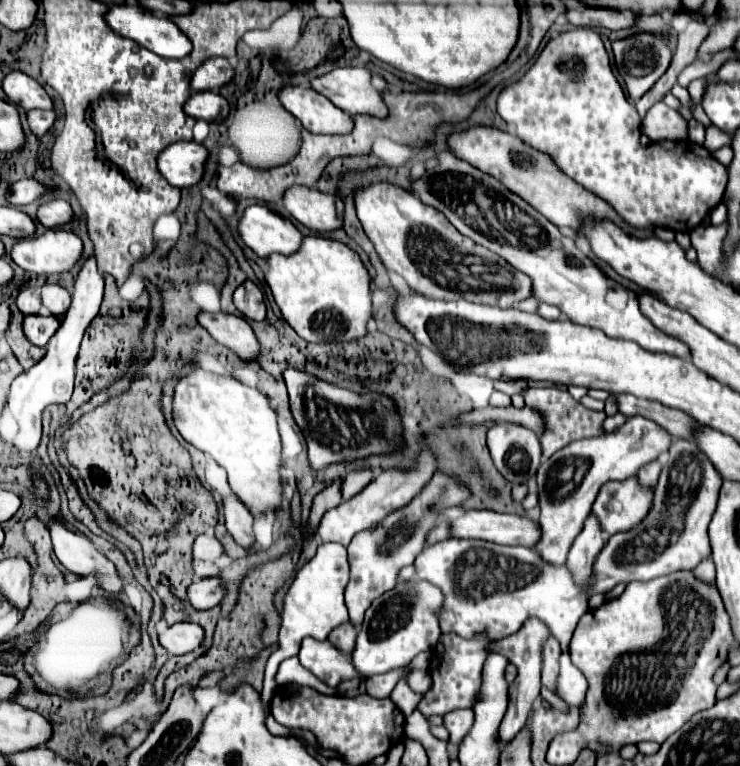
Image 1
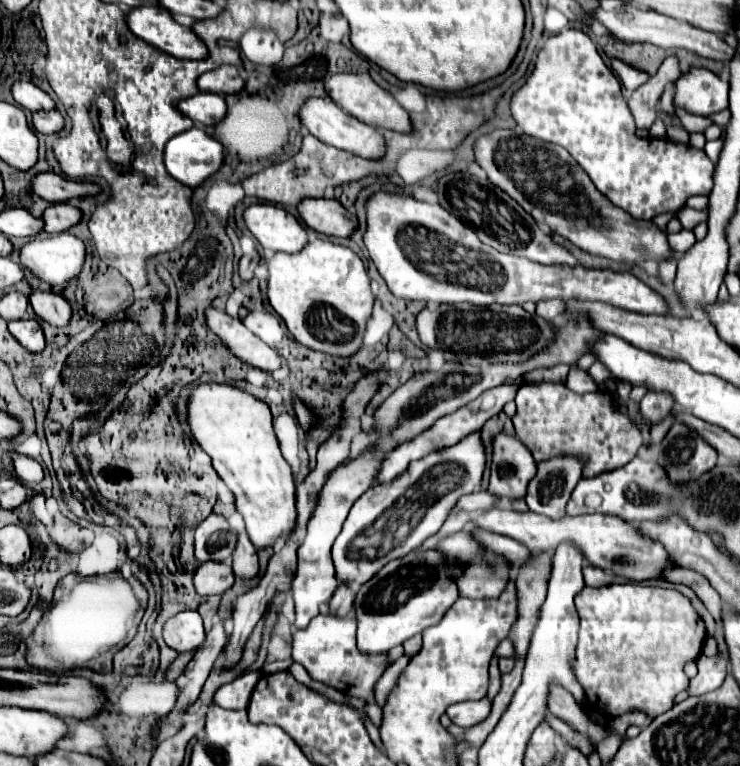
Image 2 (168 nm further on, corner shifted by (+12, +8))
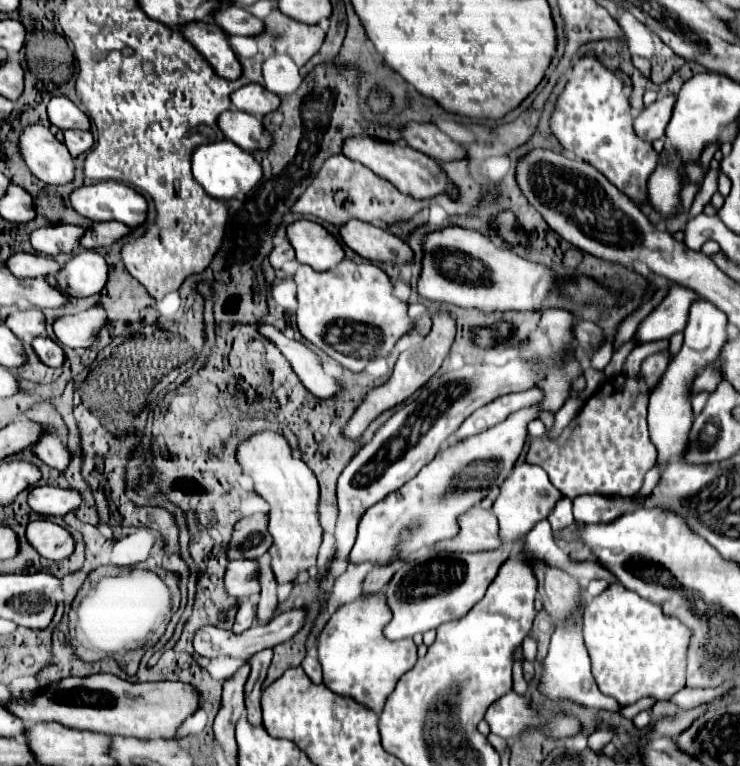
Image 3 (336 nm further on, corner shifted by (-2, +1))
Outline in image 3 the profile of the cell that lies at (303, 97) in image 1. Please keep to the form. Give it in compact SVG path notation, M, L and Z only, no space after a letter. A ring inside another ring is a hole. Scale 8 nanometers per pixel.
M348 138L348 142L344 144L344 156L368 166L370 170L374 170L378 176L390 180L402 194L408 194L412 198L432 198L438 194L446 194L452 200L458 198L458 188L454 184L450 184L446 172L440 168L440 164L410 148L404 144L388 144L388 142L380 142L374 138Z

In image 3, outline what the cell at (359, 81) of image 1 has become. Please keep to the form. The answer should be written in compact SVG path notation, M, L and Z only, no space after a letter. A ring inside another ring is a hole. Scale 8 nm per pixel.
M412 122L402 130L402 134L404 134L404 140L408 146L428 154L430 158L434 158L438 162L456 162L456 160L468 158L466 150L460 144L456 144L454 140L450 140L450 136L446 136L434 124Z

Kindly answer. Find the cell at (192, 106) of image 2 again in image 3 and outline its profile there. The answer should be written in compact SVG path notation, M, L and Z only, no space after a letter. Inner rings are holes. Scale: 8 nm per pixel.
M240 110L224 112L218 118L218 126L228 140L232 140L234 144L238 144L240 148L248 152L270 150L274 144L272 134L264 130L262 120L252 114L244 114Z

